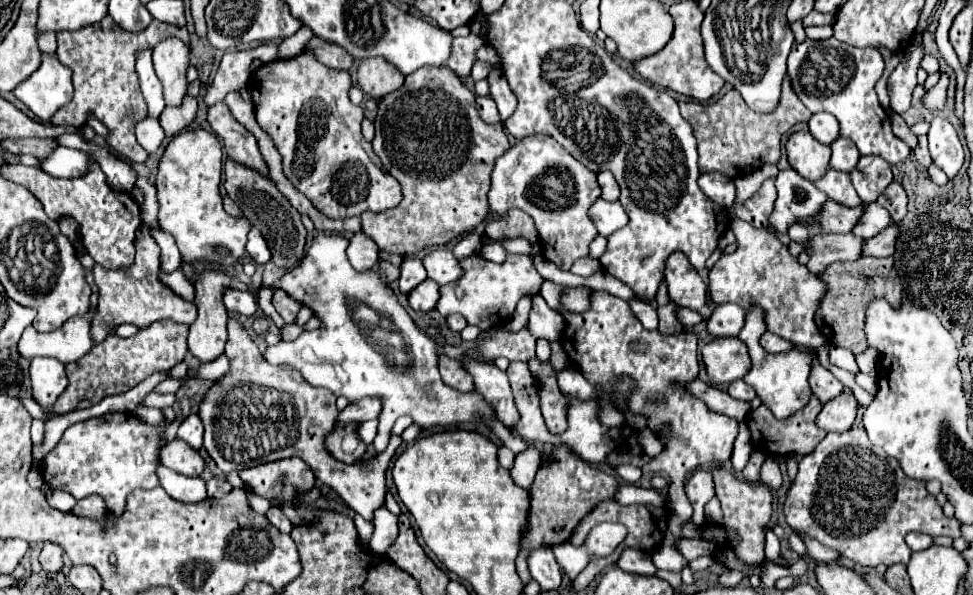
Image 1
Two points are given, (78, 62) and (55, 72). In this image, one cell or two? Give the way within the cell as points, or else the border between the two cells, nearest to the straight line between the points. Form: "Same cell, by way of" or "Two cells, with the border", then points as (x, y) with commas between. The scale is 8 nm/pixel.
Two cells, with the border (49, 123), (54, 113), (66, 105), (73, 97), (73, 71), (69, 67), (62, 65), (55, 54)

